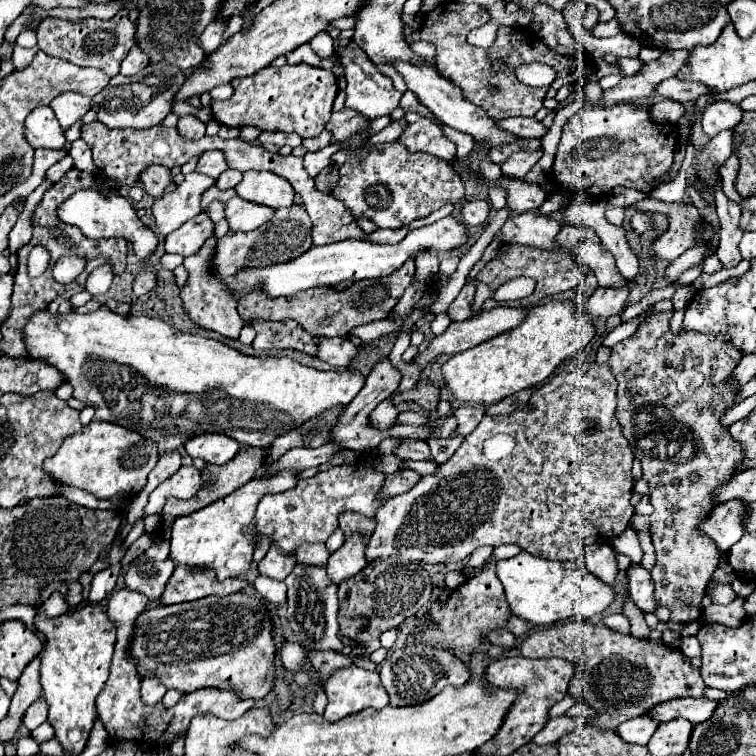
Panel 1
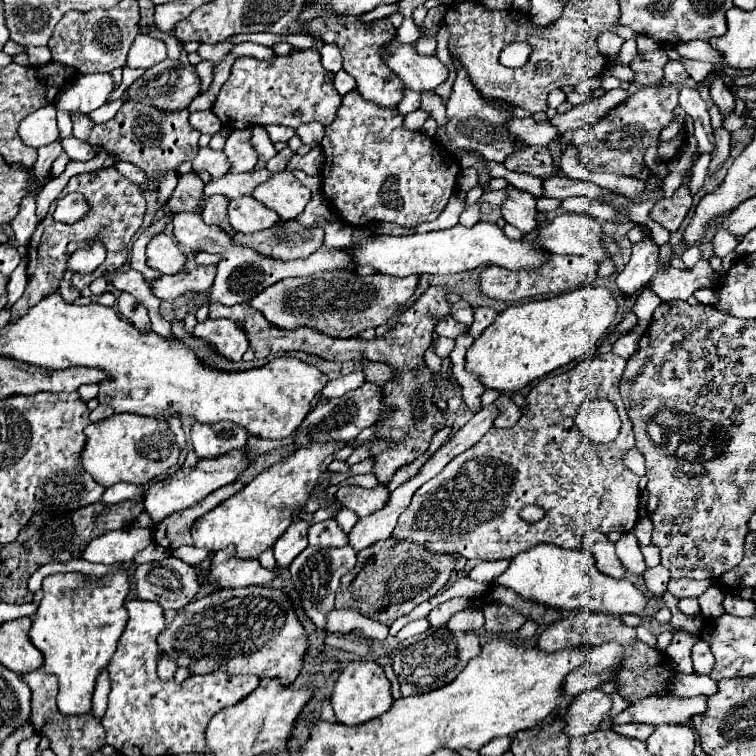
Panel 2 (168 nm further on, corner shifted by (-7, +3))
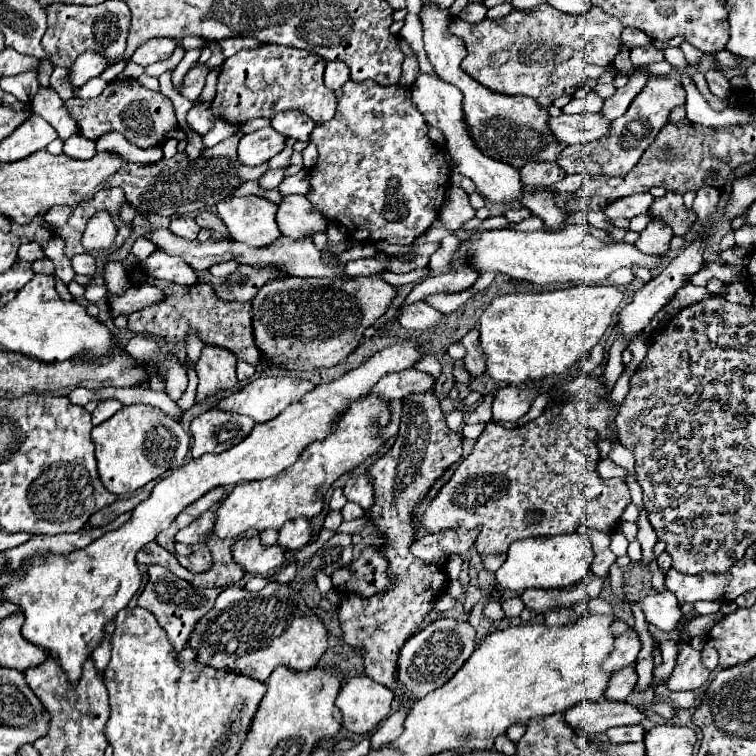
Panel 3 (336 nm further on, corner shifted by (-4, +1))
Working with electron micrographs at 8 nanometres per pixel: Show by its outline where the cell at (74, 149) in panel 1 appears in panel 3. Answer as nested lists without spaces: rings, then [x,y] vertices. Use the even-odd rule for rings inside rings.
[[[76,133],[64,141],[64,153],[72,159],[90,159],[96,153],[96,141]]]

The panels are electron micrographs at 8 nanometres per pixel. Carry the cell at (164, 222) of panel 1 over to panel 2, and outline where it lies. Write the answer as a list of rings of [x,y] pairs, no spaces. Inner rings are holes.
[[[263,167],[259,171],[253,173],[225,173],[223,177],[211,177],[209,183],[205,183],[203,187],[203,207],[207,205],[207,199],[215,193],[223,193],[229,199],[241,197],[241,195],[251,195],[251,191],[255,189],[257,183],[263,183],[269,177],[269,171]]]

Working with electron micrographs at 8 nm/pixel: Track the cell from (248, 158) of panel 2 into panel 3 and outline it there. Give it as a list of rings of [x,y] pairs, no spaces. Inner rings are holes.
[[[272,127],[248,133],[238,143],[238,161],[242,165],[262,165],[278,155],[286,145],[286,137]]]

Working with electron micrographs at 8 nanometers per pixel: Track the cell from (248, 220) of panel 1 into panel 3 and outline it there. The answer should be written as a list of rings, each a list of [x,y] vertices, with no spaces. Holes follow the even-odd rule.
[[[248,195],[248,197],[234,197],[228,203],[220,203],[218,217],[230,229],[234,241],[252,245],[252,247],[268,247],[282,231],[276,223],[276,205]]]

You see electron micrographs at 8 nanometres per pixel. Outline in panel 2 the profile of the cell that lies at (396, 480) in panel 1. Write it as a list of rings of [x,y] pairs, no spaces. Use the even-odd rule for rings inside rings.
[[[341,485],[337,491],[337,501],[341,503],[341,507],[351,509],[357,517],[365,517],[377,511],[379,507],[385,505],[387,497],[389,497],[389,489],[385,485],[379,485],[373,489]]]

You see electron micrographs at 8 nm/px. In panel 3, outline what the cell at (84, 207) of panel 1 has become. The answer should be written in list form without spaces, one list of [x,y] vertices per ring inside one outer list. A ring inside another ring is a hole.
[[[154,251],[146,261],[142,261],[142,265],[146,267],[146,271],[150,275],[172,281],[176,285],[192,287],[192,285],[196,285],[196,279],[198,279],[196,271],[192,271],[192,267],[188,267],[188,263],[184,263],[184,259],[164,255],[164,251]]]

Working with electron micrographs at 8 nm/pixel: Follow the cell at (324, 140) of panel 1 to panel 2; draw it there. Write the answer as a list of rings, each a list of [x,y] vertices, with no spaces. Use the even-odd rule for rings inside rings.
[[[307,123],[307,125],[301,125],[297,129],[297,135],[301,137],[303,143],[307,143],[311,147],[319,147],[321,139],[325,135],[325,127],[321,123]]]

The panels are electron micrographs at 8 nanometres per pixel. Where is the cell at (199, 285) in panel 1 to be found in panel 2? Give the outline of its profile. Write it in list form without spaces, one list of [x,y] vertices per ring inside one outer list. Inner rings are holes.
[[[205,319],[197,321],[193,335],[203,337],[207,343],[211,343],[221,355],[239,361],[243,353],[249,349],[247,333],[241,323],[233,319]]]

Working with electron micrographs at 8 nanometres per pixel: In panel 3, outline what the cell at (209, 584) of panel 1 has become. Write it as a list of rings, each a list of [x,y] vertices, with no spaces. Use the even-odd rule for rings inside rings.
[[[258,537],[240,539],[232,549],[236,563],[240,563],[250,575],[272,575],[286,561],[286,549],[282,545],[264,545]]]

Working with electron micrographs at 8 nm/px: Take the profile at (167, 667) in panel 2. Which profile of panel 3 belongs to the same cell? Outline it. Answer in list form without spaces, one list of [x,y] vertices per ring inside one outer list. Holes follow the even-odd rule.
[[[156,565],[156,567],[148,567],[148,585],[142,591],[142,595],[138,597],[138,605],[146,611],[150,611],[156,621],[160,623],[160,627],[168,633],[172,645],[176,651],[182,651],[194,625],[212,609],[216,597],[222,593],[222,587],[214,587],[214,589],[198,589],[192,587],[188,581],[172,575],[172,571]]]

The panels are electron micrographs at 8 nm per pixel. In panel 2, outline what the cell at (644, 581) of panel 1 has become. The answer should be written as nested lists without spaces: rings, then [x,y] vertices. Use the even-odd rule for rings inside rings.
[[[657,565],[657,567],[645,569],[643,579],[645,579],[645,587],[647,587],[647,589],[653,593],[653,597],[661,599],[661,597],[663,597],[663,593],[667,591],[669,571],[667,571],[663,565]]]

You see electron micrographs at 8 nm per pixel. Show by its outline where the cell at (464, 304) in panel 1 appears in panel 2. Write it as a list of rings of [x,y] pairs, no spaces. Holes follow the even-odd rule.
[[[475,307],[475,309],[473,309],[475,321],[473,321],[469,333],[471,333],[473,337],[479,337],[479,333],[483,333],[483,329],[489,327],[489,325],[495,321],[497,315],[499,315],[499,313],[497,313],[495,309],[491,309],[491,307]]]

